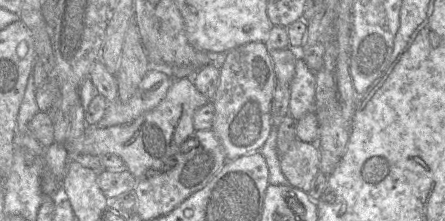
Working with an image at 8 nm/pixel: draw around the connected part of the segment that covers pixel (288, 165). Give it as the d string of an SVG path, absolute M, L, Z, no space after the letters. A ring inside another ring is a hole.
M295 139L281 156L281 170L290 185L308 192L320 171L320 152L315 143Z

